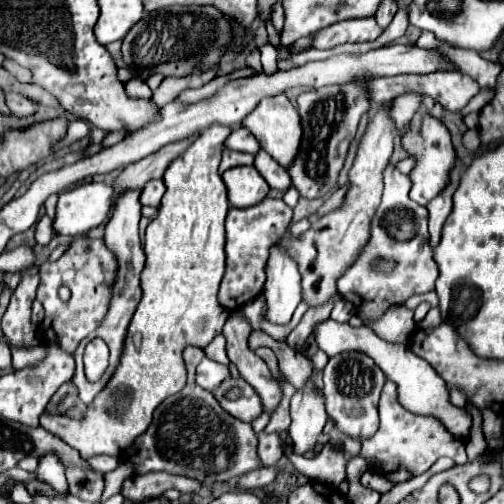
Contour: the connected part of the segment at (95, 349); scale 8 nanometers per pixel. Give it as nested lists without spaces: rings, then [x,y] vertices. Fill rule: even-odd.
[[[92,339],[86,345],[84,351],[84,367],[86,367],[86,377],[90,377],[90,381],[98,381],[102,379],[102,375],[108,369],[108,345],[102,339]]]

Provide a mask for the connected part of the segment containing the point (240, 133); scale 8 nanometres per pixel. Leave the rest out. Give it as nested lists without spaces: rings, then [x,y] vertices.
[[[236,129],[228,139],[226,139],[226,147],[234,149],[234,151],[244,151],[244,153],[252,153],[256,155],[260,151],[258,141],[252,137],[250,131],[246,129]]]

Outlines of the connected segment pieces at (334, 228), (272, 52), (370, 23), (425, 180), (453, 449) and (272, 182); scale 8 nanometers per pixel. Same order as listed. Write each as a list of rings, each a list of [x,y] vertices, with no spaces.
[[[386,109],[374,115],[374,121],[368,123],[368,129],[360,141],[354,165],[348,173],[352,183],[344,207],[332,211],[318,221],[300,237],[290,235],[290,249],[294,249],[294,257],[298,257],[298,267],[302,273],[302,299],[314,307],[326,303],[336,293],[336,281],[346,271],[350,263],[354,263],[356,255],[368,241],[370,221],[374,217],[374,209],[380,205],[382,195],[382,171],[386,169],[390,155],[392,155],[392,141],[394,141],[394,125],[390,125],[390,117],[386,117]]]
[[[265,44],[260,49],[261,64],[266,74],[272,74],[278,71],[277,68],[277,49],[271,44]]]
[[[346,19],[334,23],[326,29],[316,31],[314,47],[316,49],[332,49],[340,43],[360,43],[374,41],[384,33],[384,29],[376,23],[376,19]]]
[[[418,113],[418,117],[414,117],[414,123],[410,123],[410,127],[406,129],[406,133],[402,137],[402,145],[410,155],[418,157],[416,167],[410,173],[410,177],[412,177],[410,199],[416,201],[418,205],[428,205],[434,197],[438,197],[446,189],[446,185],[450,185],[450,171],[454,169],[454,165],[458,161],[456,151],[450,141],[450,133],[434,117]]]
[[[386,381],[380,397],[380,429],[372,437],[360,439],[362,449],[360,457],[370,461],[376,469],[376,473],[390,483],[400,483],[410,477],[426,473],[438,457],[450,457],[456,465],[464,465],[468,461],[466,457],[466,441],[454,437],[440,419],[428,417],[428,415],[416,415],[408,409],[404,409],[398,403],[394,381]]]
[[[260,151],[260,153],[256,155],[254,167],[260,171],[260,175],[266,179],[266,183],[268,183],[272,189],[286,191],[286,189],[292,185],[286,167],[282,167],[278,161],[274,161],[266,151]]]

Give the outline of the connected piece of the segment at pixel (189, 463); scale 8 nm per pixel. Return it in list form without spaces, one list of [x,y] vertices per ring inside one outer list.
[[[198,347],[184,349],[182,359],[188,371],[186,387],[160,403],[154,411],[150,427],[142,435],[138,435],[128,449],[120,453],[120,461],[130,463],[136,475],[166,471],[172,475],[198,477],[198,481],[222,483],[260,467],[256,457],[258,439],[252,431],[252,425],[230,417],[218,405],[218,401],[214,401],[214,395],[210,391],[196,385],[194,373],[202,357],[204,351]]]

